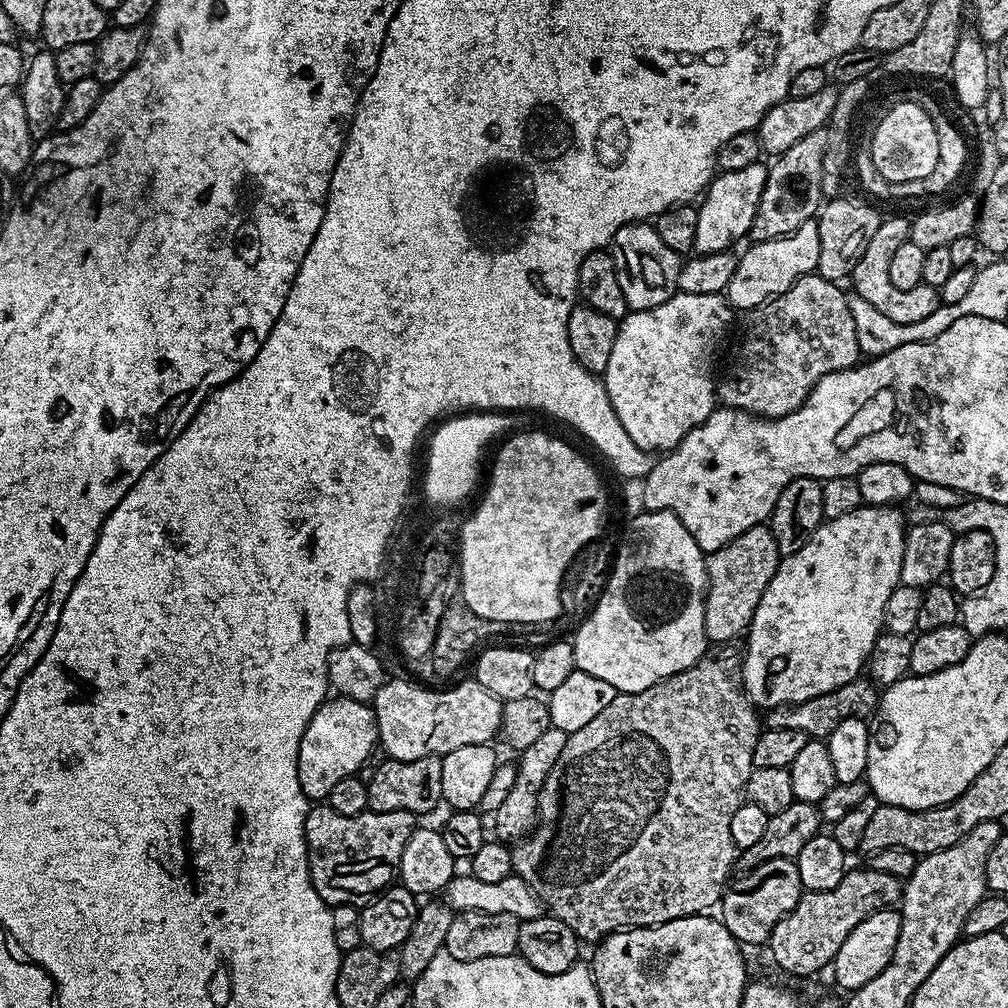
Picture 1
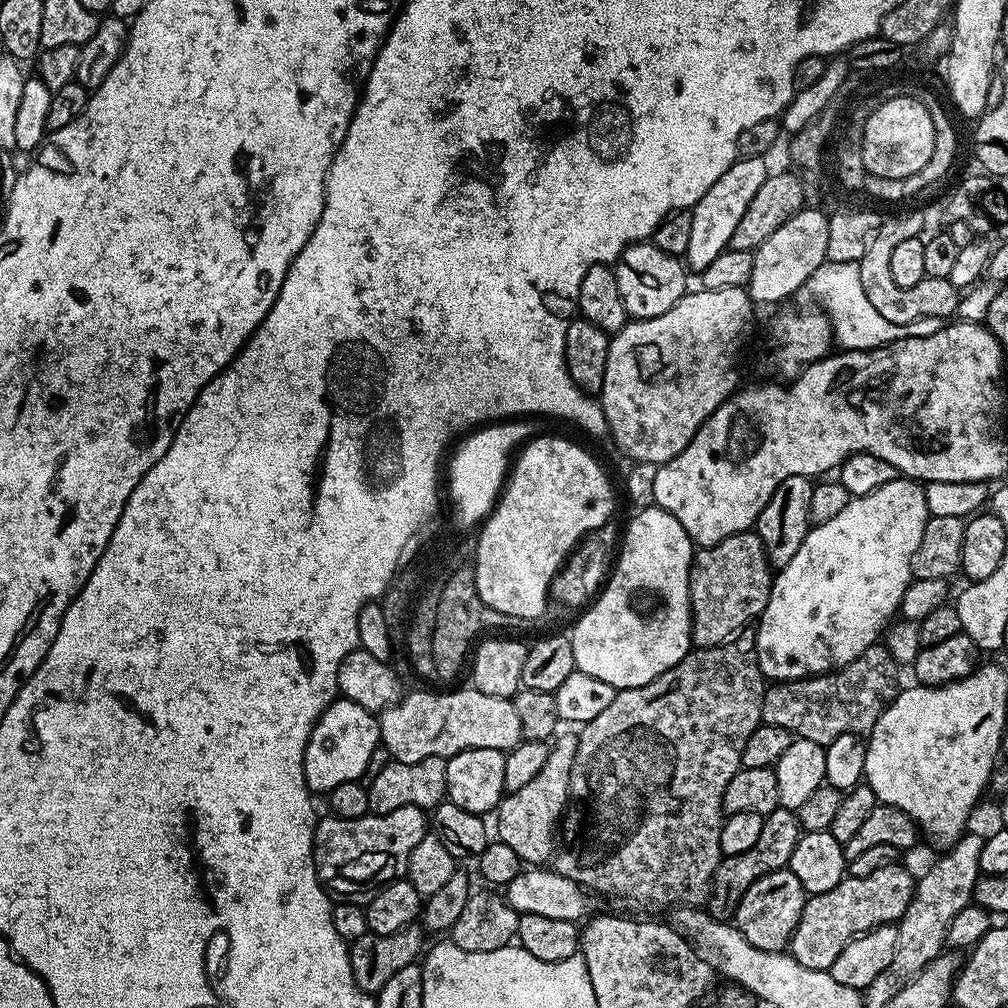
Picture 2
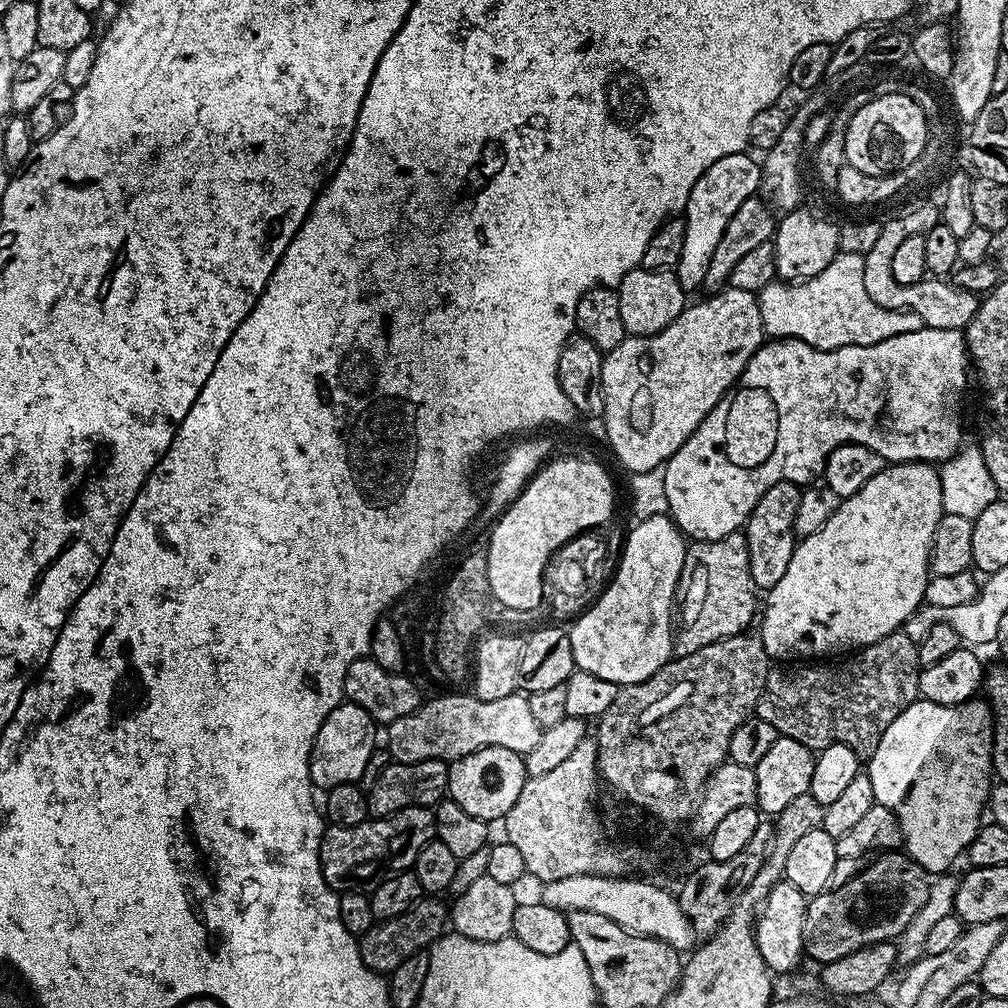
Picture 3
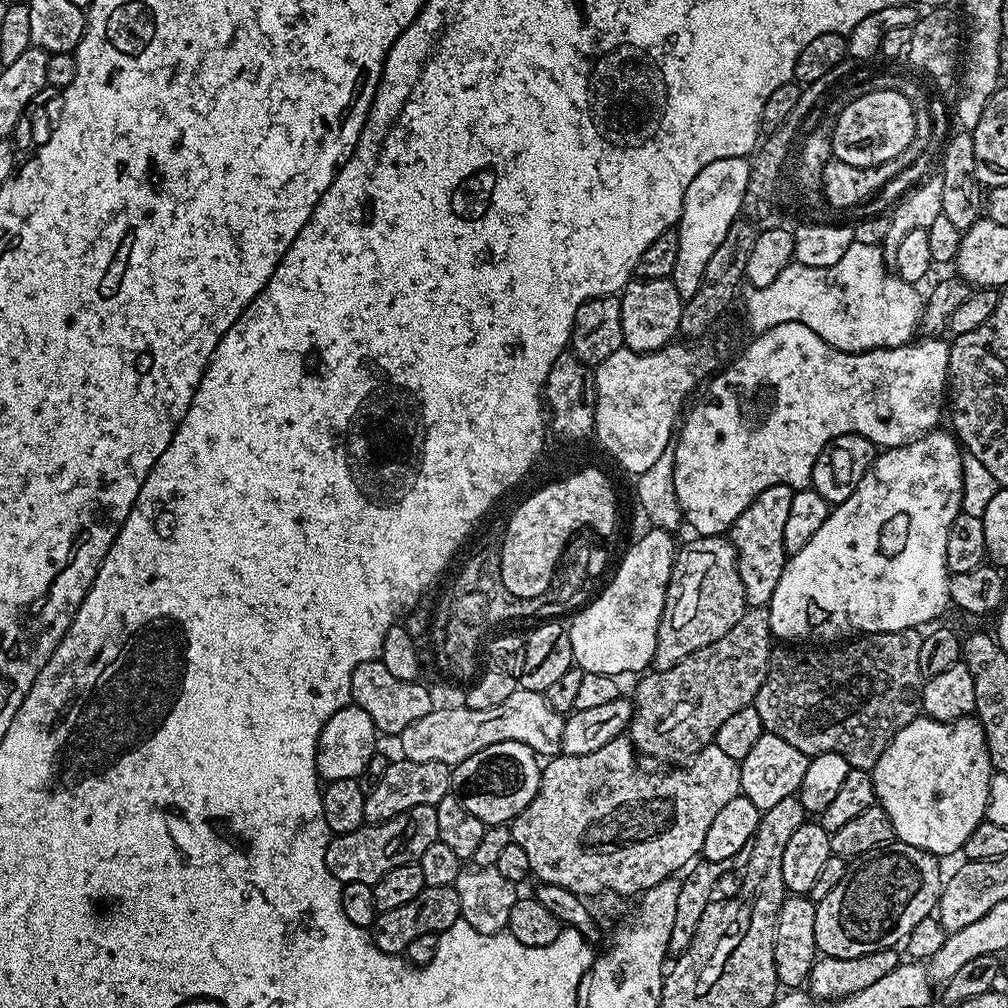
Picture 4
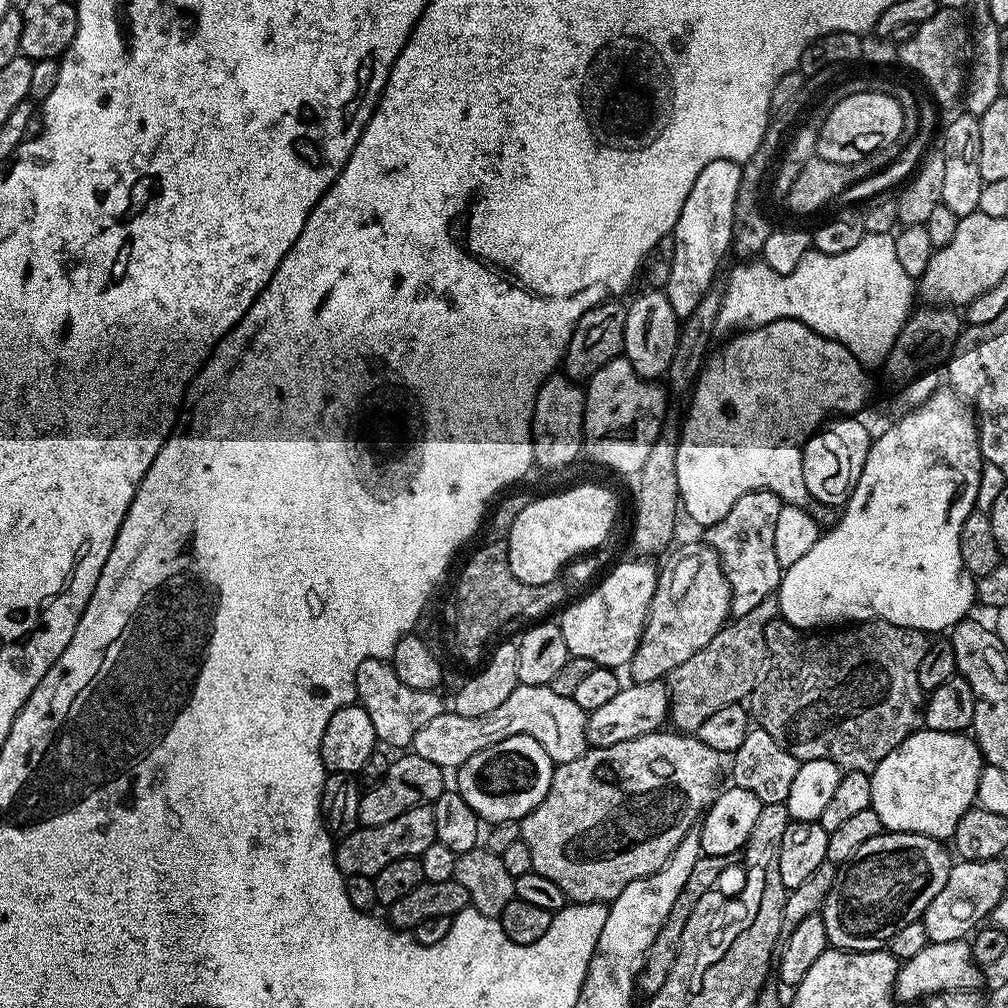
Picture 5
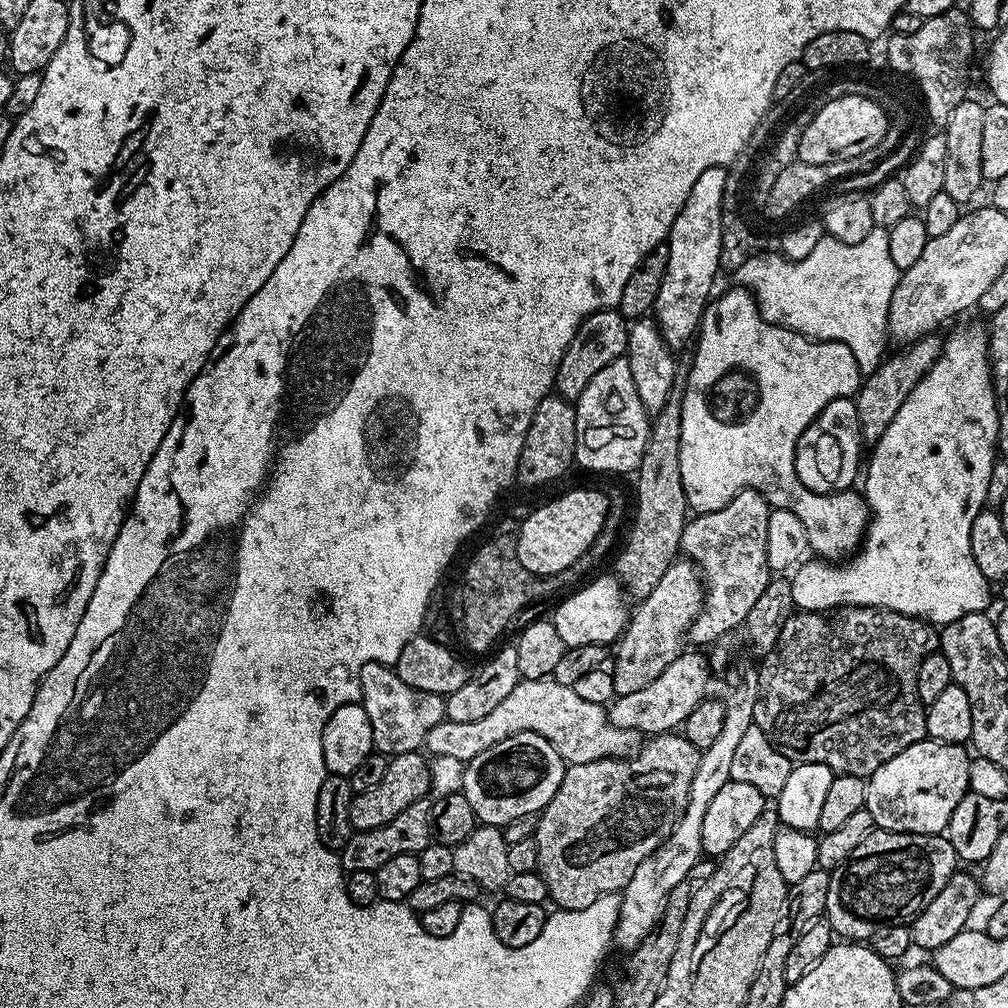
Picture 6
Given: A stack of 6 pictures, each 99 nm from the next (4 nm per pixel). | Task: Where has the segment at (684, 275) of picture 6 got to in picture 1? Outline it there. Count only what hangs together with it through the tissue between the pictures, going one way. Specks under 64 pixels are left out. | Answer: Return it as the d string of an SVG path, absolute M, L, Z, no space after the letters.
M757 162L733 172L721 171L708 185L702 196L704 204L699 205L698 238L695 246L697 253L729 251L735 240L751 233L754 214L758 210L758 202L762 198L762 190L768 177L768 168L762 165L763 163Z

